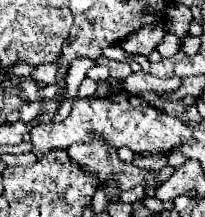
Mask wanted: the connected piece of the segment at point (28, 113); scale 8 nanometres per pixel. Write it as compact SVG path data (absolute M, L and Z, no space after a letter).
M39 98L39 100L35 100L35 102L23 104L23 106L19 108L19 112L21 112L21 122L31 122L33 118L37 118L37 116L43 112L43 102L45 102L45 98Z

